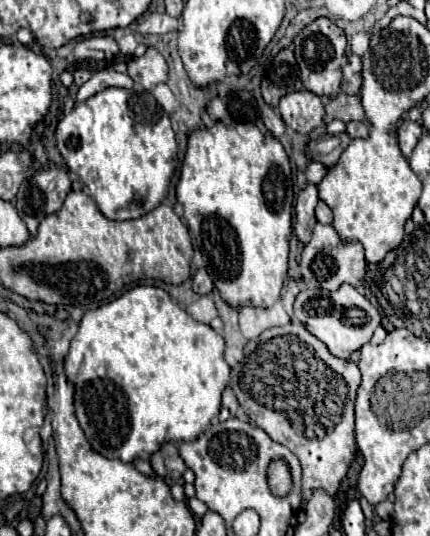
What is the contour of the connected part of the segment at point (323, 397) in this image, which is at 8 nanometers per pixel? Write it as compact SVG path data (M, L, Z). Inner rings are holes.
M297 321L269 329L245 345L245 363L241 367L239 385L235 387L239 407L245 409L251 423L299 457L305 501L309 501L317 489L335 497L355 459L353 403L359 383L359 367L333 357L329 349Z

